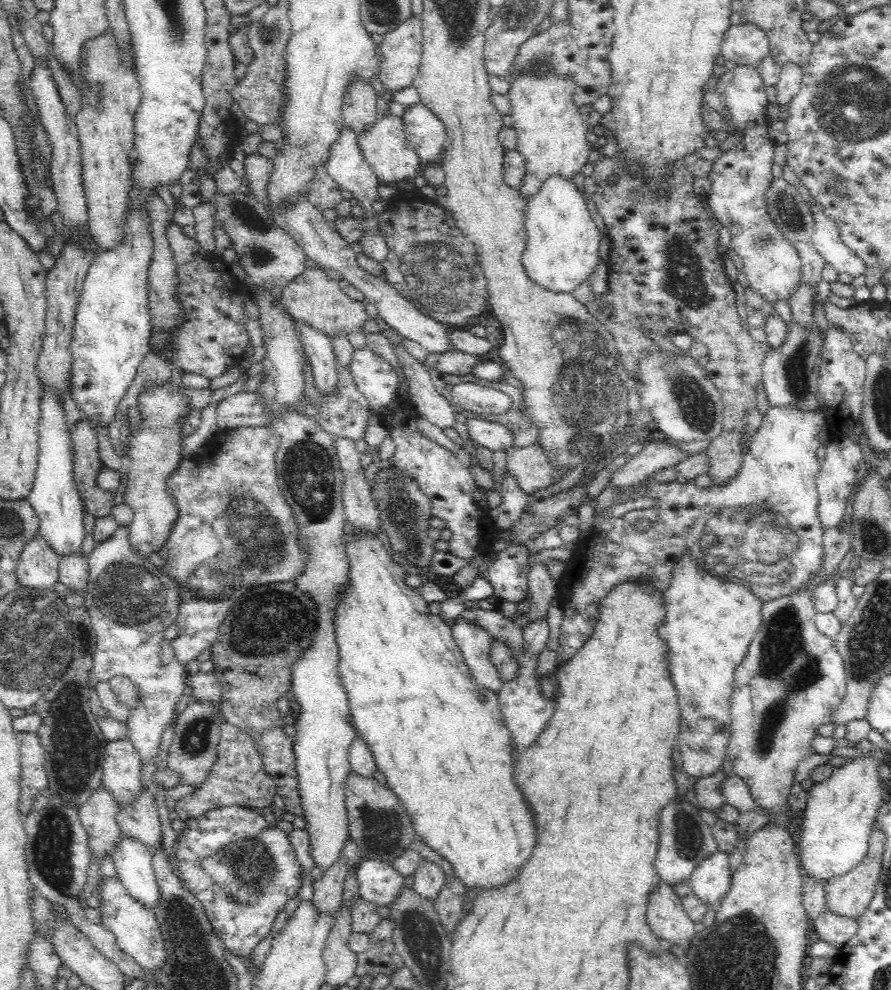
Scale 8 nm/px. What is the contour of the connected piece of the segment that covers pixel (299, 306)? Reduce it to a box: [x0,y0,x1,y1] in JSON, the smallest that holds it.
[282,269,368,340]

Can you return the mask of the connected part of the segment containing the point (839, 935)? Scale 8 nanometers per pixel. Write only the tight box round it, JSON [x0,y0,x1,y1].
[813,909,859,949]

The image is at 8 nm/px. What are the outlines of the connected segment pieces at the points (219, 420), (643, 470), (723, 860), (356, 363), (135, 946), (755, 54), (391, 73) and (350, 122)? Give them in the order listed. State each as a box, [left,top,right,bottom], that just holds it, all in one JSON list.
[[216,391,269,430],[608,439,684,488],[689,850,732,907],[349,348,399,408],[97,874,166,970],[721,24,770,69],[378,17,422,92],[343,81,379,136]]

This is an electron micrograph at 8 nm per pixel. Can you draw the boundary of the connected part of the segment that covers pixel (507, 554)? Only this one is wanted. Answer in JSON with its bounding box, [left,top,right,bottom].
[484,545,529,603]

